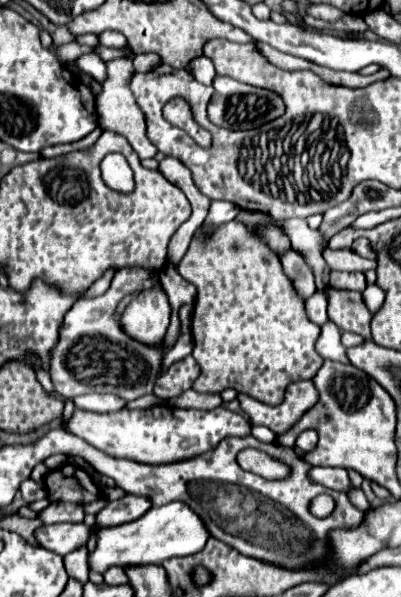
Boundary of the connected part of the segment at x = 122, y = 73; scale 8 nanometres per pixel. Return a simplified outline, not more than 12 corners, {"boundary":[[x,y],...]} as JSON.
{"boundary":[[132,58],[106,62],[98,126],[122,134],[140,160],[158,148],[128,88]]}

